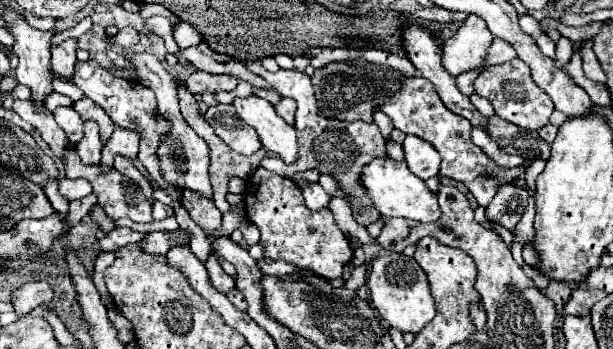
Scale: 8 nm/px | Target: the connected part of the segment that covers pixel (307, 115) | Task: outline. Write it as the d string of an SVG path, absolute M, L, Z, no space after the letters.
M248 60L245 62L245 66L254 74L271 82L281 96L289 96L297 102L295 130L297 130L297 138L299 138L299 160L291 166L285 166L285 164L273 164L273 158L263 158L260 166L274 174L281 174L281 176L293 176L297 172L305 172L311 168L319 170L319 174L331 174L337 180L339 188L347 194L345 200L351 206L355 222L361 226L369 226L369 224L377 222L381 218L381 214L377 212L373 202L369 202L365 188L361 186L361 168L367 166L373 158L387 158L385 138L379 132L379 128L373 122L371 124L367 124L367 122L351 122L349 124L349 122L321 116L321 110L319 110L315 94L313 94L311 80L303 72L297 72L297 70L270 72L261 65L260 61Z

